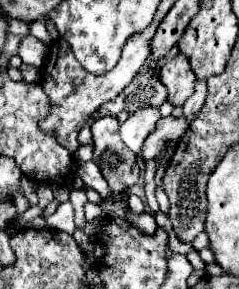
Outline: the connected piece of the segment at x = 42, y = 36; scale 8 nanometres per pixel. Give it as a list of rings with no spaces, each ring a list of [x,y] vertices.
[[[35,21],[35,23],[31,23],[29,27],[31,27],[31,35],[33,35],[33,37],[37,37],[39,41],[43,41],[45,45],[51,45],[53,37],[49,35],[49,31],[47,31],[47,27],[45,27],[43,21]]]

